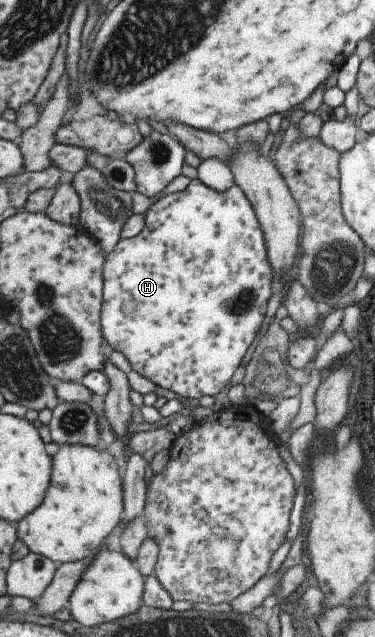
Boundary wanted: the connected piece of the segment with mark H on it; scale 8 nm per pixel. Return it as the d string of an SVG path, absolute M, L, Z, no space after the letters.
M198 178L191 180L182 191L166 194L148 205L143 213L143 223L139 233L133 237L119 240L104 258L101 269L103 301L99 320L102 337L111 349L121 353L127 359L135 373L139 373L153 385L169 389L177 393L179 397L190 397L191 399L199 399L205 395L213 397L229 383L231 375L241 364L241 359L249 345L255 341L257 332L263 323L267 301L273 290L271 265L265 257L265 240L261 233L261 226L255 217L252 205L249 205L249 200L245 199L245 194L237 184L234 183L229 186L229 189L218 192L205 187Z

